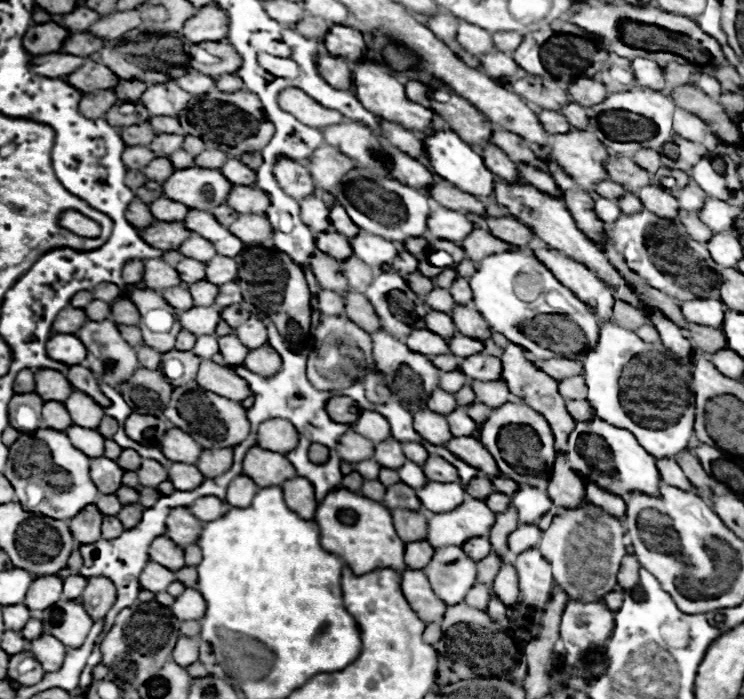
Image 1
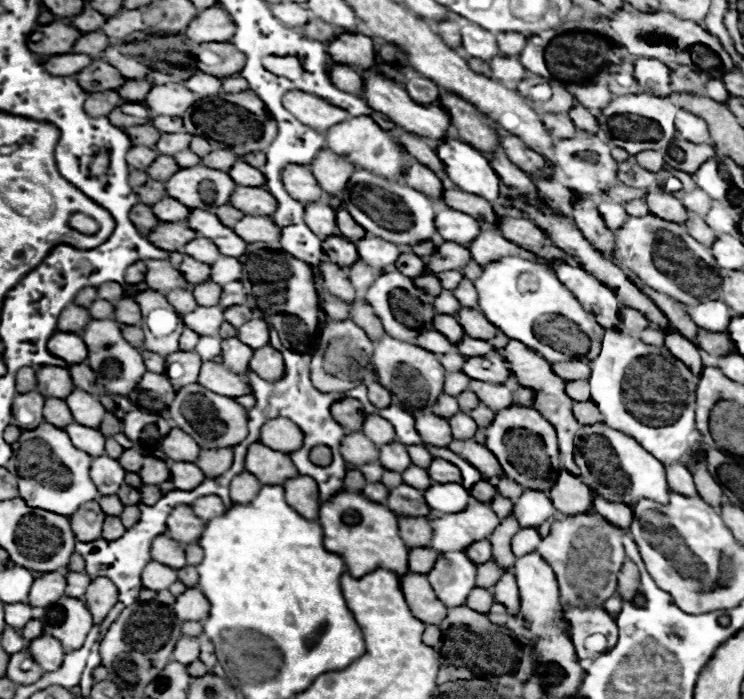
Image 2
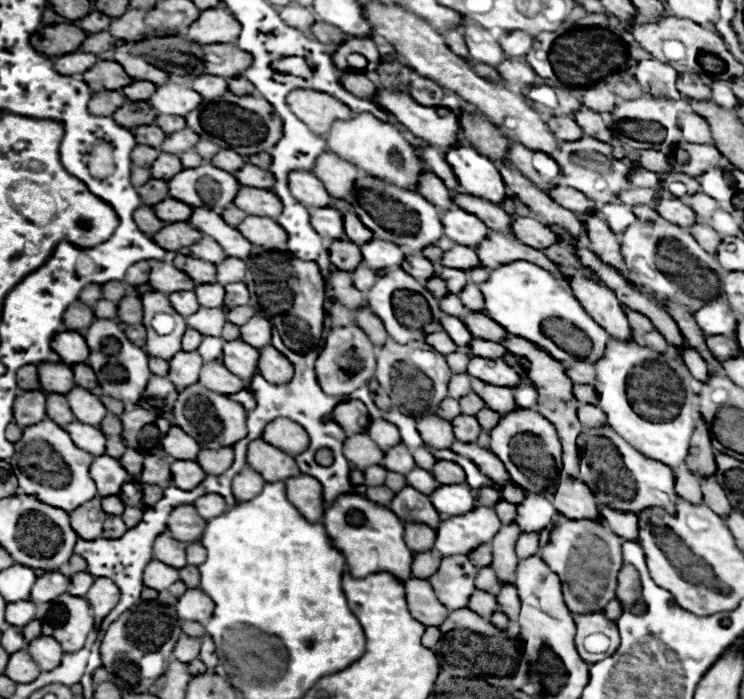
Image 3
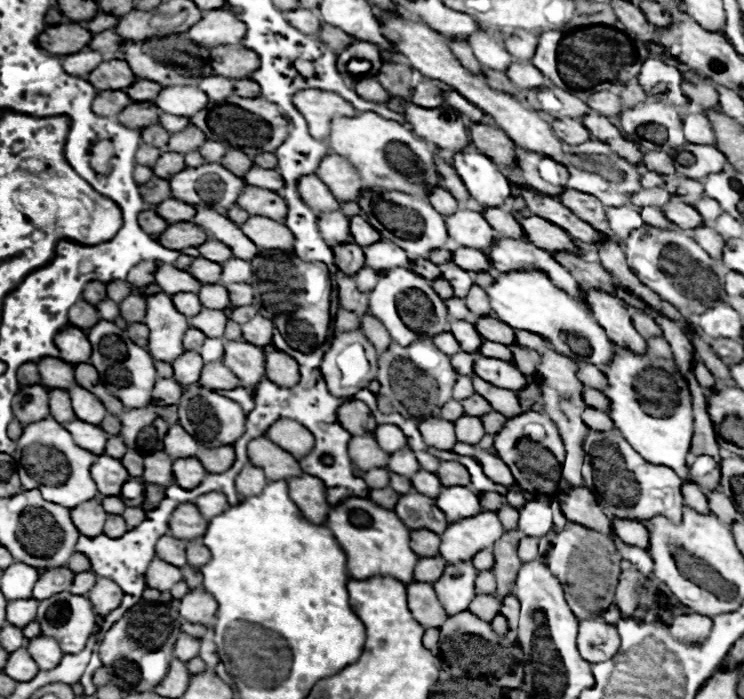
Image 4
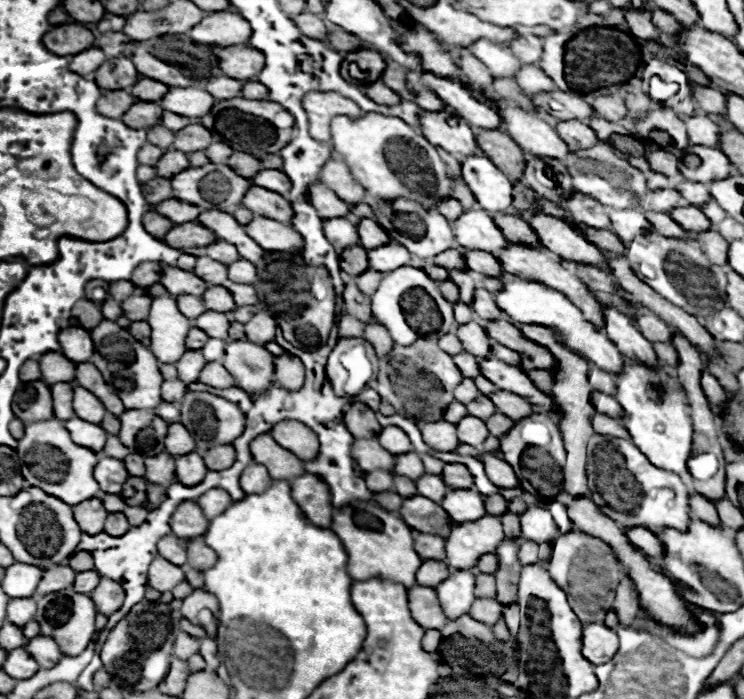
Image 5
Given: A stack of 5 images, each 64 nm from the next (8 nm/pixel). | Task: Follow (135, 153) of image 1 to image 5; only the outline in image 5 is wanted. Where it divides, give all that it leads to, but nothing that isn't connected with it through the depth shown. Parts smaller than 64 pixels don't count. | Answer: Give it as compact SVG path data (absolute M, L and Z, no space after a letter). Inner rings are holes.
M144 144L138 152L138 162L140 164L146 164L146 166L156 166L156 162L160 160L164 152L158 148L158 146L152 146L152 144Z

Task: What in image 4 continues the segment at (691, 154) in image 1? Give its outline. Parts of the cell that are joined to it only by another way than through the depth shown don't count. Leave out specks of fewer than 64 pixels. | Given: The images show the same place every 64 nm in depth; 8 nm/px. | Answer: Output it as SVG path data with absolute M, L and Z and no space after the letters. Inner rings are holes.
M684 144L682 150L694 154L696 162L692 166L680 166L678 162L674 164L676 166L676 172L684 174L686 178L696 178L696 180L702 180L706 178L710 172L720 172L724 162L726 162L726 156L716 148L716 146L702 146L702 144Z

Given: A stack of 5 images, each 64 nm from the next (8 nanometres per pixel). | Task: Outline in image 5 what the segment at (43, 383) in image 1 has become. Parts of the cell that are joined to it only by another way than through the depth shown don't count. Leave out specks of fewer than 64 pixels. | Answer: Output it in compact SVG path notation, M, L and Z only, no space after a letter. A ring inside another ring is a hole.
M44 354L40 360L40 372L42 372L42 380L48 386L54 386L56 382L68 382L74 384L74 370L76 370L76 362L64 358L64 354Z

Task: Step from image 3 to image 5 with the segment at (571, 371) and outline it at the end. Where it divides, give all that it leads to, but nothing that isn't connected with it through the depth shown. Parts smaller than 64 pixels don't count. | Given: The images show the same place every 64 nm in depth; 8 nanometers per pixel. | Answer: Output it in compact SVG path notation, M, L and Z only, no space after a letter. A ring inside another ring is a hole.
M594 364L590 366L590 370L588 370L588 372L590 372L590 374L588 374L588 380L590 380L590 384L594 386L594 390L604 392L604 394L610 394L610 396L612 396L612 390L614 390L612 374L608 374L608 372L600 370L600 368L596 368Z

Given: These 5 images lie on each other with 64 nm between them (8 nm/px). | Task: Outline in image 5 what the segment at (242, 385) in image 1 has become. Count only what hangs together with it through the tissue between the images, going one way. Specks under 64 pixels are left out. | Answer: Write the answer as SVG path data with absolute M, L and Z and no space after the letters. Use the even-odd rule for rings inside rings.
M208 362L204 366L204 370L200 372L200 382L208 384L212 388L232 388L232 386L236 386L234 376L220 362Z

